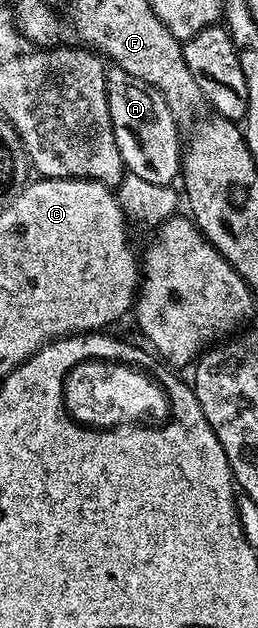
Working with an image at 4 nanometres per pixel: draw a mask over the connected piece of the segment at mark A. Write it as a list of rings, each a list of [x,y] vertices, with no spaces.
[[[117,65],[107,68],[106,94],[114,141],[117,143],[117,150],[121,153],[124,169],[130,174],[138,174],[147,182],[163,186],[172,185],[180,177],[182,171],[181,136],[179,140],[178,121],[173,118],[164,96],[155,87],[149,86],[141,78],[134,77],[133,74],[129,74]]]

